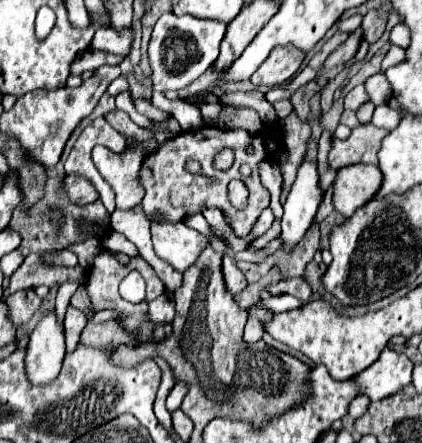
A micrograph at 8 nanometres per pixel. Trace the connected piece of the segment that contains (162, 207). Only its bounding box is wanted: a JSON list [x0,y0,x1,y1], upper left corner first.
[140,126,280,236]

